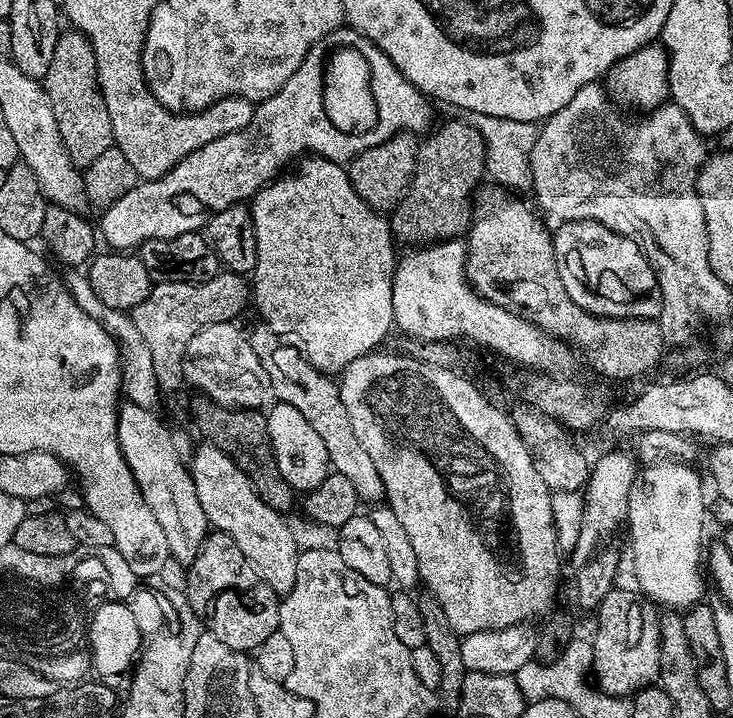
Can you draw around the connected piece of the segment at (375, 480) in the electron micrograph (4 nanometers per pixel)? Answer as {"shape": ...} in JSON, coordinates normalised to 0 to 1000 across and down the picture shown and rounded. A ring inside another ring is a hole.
{"shape":[[[349,448],[337,471],[341,482],[347,482],[347,493],[352,493],[352,504],[357,504],[357,515],[363,515],[363,526],[368,526],[370,550],[377,552],[381,561],[401,565],[401,571],[408,571],[412,582],[428,593],[434,610],[439,610],[445,621],[441,634],[453,645],[452,656],[464,657],[467,666],[480,673],[492,703],[517,703],[525,695],[521,660],[516,660],[516,649],[510,649],[499,621],[494,621],[483,606],[483,593],[477,593],[477,577],[472,577],[462,533],[449,519],[431,514],[402,478],[392,479],[387,475],[392,472],[383,471],[359,448]]]}

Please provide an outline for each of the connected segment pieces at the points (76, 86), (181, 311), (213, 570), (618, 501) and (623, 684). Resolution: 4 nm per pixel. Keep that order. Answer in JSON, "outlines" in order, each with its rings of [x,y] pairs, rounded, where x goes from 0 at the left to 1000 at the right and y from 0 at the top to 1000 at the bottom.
{"outlines":[[[[108,42],[83,43],[74,64],[74,81],[68,81],[68,97],[63,97],[57,116],[68,136],[68,153],[74,153],[74,170],[79,170],[79,187],[85,187],[100,228],[117,231],[154,205],[150,159],[145,159],[145,142],[131,121],[128,72]]],[[[296,377],[292,387],[274,396],[237,393],[226,390],[214,394],[201,415],[180,430],[177,439],[183,454],[194,460],[199,482],[205,482],[205,494],[210,499],[210,526],[216,526],[220,547],[240,546],[252,539],[248,515],[251,489],[259,471],[273,457],[304,446],[321,447],[322,439],[341,423],[341,396],[326,379]]],[[[293,738],[285,740],[265,783],[255,787],[254,797],[256,797],[254,829],[265,855],[281,879],[292,883],[292,889],[297,889],[297,894],[308,894],[308,900],[314,900],[314,905],[325,905],[334,911],[348,909],[349,903],[357,900],[357,894],[363,894],[363,889],[368,889],[368,883],[382,877],[383,831],[374,822],[368,822],[368,816],[360,813],[355,801],[345,794],[344,784],[336,777],[336,772],[330,772],[330,766],[325,766],[325,755],[319,755],[319,749],[314,749],[314,744]]],[[[829,630],[819,642],[806,648],[802,673],[795,681],[797,709],[794,710],[794,740],[789,744],[789,760],[778,770],[782,792],[790,794],[813,773],[825,756],[824,751],[850,731],[857,721],[855,696],[859,694],[861,678],[866,675],[870,646],[851,630]]],[[[836,816],[832,827],[821,833],[816,851],[812,854],[813,886],[806,887],[808,894],[808,933],[812,951],[821,962],[834,969],[861,971],[873,962],[896,951],[900,940],[900,858],[898,847],[891,837],[872,823],[861,825],[857,819]]]]}

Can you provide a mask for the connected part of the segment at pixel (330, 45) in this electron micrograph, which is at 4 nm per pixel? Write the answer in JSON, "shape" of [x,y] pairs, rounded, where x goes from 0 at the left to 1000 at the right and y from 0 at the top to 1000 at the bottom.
{"shape":[[[473,36],[457,39],[428,58],[412,92],[396,103],[393,113],[372,134],[348,146],[334,178],[303,187],[303,192],[292,192],[292,198],[281,198],[281,203],[254,214],[254,220],[243,224],[225,245],[217,245],[213,251],[191,251],[176,267],[166,270],[161,281],[141,291],[138,301],[142,302],[136,312],[134,306],[135,327],[141,338],[142,334],[147,338],[143,341],[149,347],[186,348],[201,334],[235,334],[243,326],[273,323],[286,297],[300,295],[317,284],[342,280],[355,263],[416,213],[475,226],[488,213],[542,189],[544,184],[583,185],[591,171],[588,148],[585,135],[546,102],[543,92],[527,81],[510,57],[501,56],[492,45]]]}

